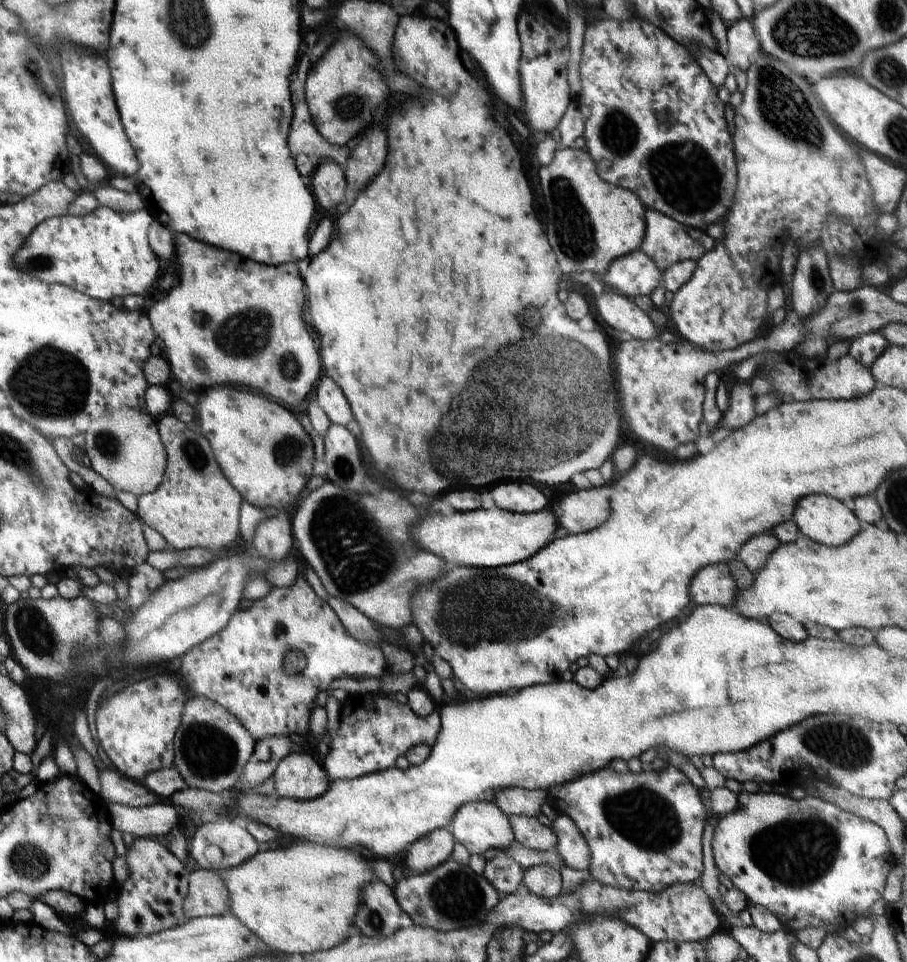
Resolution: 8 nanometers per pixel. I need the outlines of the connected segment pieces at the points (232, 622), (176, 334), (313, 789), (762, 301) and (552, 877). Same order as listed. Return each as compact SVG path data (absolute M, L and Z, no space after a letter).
M300 571L294 582L288 587L272 587L270 592L264 597L258 600L252 601L252 605L246 610L234 611L232 617L227 622L227 625L219 630L216 634L213 634L210 638L207 638L204 642L197 644L194 648L191 648L182 656L182 663L178 671L179 679L181 680L184 688L186 688L189 696L200 696L209 698L211 701L217 702L219 705L226 707L235 717L245 726L249 733L255 738L255 742L266 738L267 736L280 736L291 734L304 734L306 735L309 730L310 716L312 710L314 710L314 699L320 690L327 690L331 682L334 682L335 678L378 678L380 679L386 672L388 667L381 648L376 645L368 646L366 643L360 642L356 637L353 637L342 624L342 621L338 618L338 615L332 610L332 607L324 601L322 598L316 595L316 592L306 581L302 571Z
M172 234L178 246L180 286L172 288L166 298L160 298L160 302L149 303L146 310L170 365L172 380L178 381L187 392L198 392L202 388L222 384L238 384L260 390L262 394L278 398L286 404L302 402L320 378L322 364L316 344L302 320L306 296L296 264L262 266L242 258L240 254L192 240L186 234Z
M298 750L286 755L273 774L275 794L280 798L307 801L322 796L331 782L320 759Z
M760 52L745 73L747 83L742 102L734 108L735 130L731 135L737 166L737 185L732 208L724 222L724 238L716 240L714 250L706 251L697 260L692 278L674 293L669 309L676 330L686 342L709 353L721 351L725 356L732 349L757 339L758 334L761 336L760 326L768 316L766 290L756 280L758 272L750 264L750 254L764 254L764 260L766 256L770 256L774 258L778 268L784 246L796 248L799 252L819 247L825 251L828 260L836 256L846 261L858 261L862 265L878 256L884 258L891 246L890 242L882 241L882 238L879 245L873 240L880 212L877 212L873 201L873 190L866 176L865 166L859 153L850 147L848 139L838 136L840 130L832 126L832 122L824 114L818 98L812 92L812 86L796 74L795 68L791 69L766 52Z
M533 865L523 869L522 884L542 898L556 898L562 892L560 871L550 865Z

